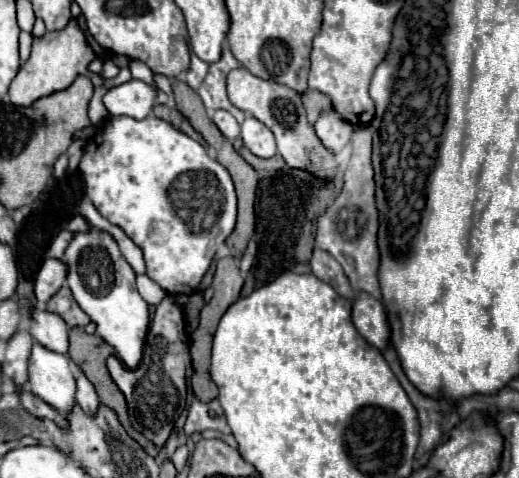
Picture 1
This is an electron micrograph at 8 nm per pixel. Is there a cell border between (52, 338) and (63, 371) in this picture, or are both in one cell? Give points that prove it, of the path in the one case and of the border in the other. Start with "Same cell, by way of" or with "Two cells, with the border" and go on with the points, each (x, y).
Two cells, with the border (35, 342), (40, 343), (40, 345), (43, 345), (44, 347), (47, 347), (49, 350), (55, 351), (56, 353), (68, 354)

